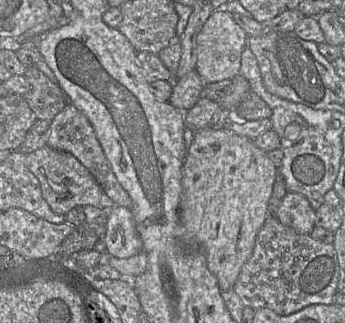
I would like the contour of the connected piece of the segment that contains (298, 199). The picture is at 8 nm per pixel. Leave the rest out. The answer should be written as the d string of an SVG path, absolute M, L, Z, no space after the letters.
M287 192L280 204L277 219L300 234L311 235L316 221L316 211L302 194Z

